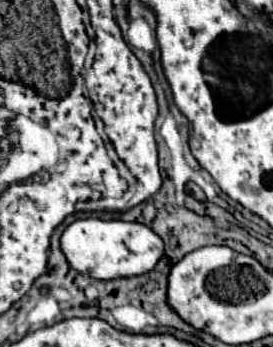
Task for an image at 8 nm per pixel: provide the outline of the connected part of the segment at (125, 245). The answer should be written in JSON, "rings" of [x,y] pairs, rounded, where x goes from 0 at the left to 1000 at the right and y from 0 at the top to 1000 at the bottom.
{"rings":[[[308,628],[271,634],[227,674],[227,720],[271,778],[359,807],[505,795],[549,784],[601,738],[593,686],[513,640]]]}

